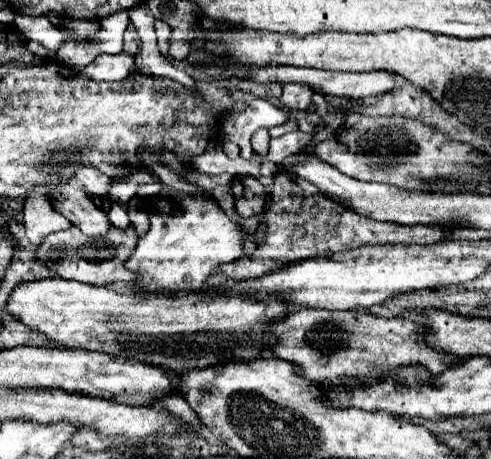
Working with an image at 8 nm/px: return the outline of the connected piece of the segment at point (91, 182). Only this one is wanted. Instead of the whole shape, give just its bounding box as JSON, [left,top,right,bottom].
[75,167,111,197]

